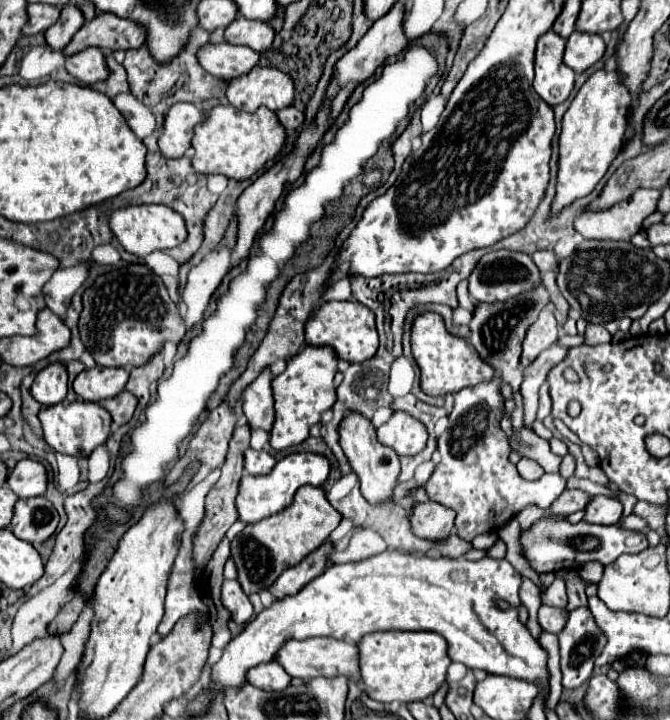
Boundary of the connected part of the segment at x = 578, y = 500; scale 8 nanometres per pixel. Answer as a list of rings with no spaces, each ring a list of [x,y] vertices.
[[[566,490],[550,506],[548,512],[554,514],[554,516],[570,516],[576,510],[584,510],[584,506],[588,506],[590,500],[592,500],[592,496],[586,494],[586,492],[582,492],[582,490]]]

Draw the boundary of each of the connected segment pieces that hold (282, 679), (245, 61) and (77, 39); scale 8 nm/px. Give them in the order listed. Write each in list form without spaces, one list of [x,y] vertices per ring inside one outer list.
[[[266,662],[262,666],[254,666],[246,676],[246,682],[260,690],[282,690],[290,684],[290,676],[276,662]]]
[[[228,42],[208,44],[198,52],[200,66],[222,80],[234,80],[248,74],[258,62],[260,54],[246,46],[232,46]]]
[[[100,14],[78,30],[78,34],[62,50],[62,54],[72,56],[90,46],[110,52],[140,48],[144,42],[144,34],[144,28],[140,28],[136,22],[128,22],[114,14]]]

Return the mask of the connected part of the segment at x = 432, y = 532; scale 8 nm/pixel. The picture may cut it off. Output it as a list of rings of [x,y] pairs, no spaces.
[[[420,502],[410,514],[412,532],[426,540],[444,540],[454,528],[454,510],[438,502]]]

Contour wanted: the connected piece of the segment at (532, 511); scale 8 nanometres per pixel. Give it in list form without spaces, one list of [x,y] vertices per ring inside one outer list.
[[[526,506],[516,518],[520,522],[520,528],[524,530],[524,528],[530,528],[530,524],[534,524],[542,516],[544,516],[544,510],[542,508],[538,508],[538,506]]]

